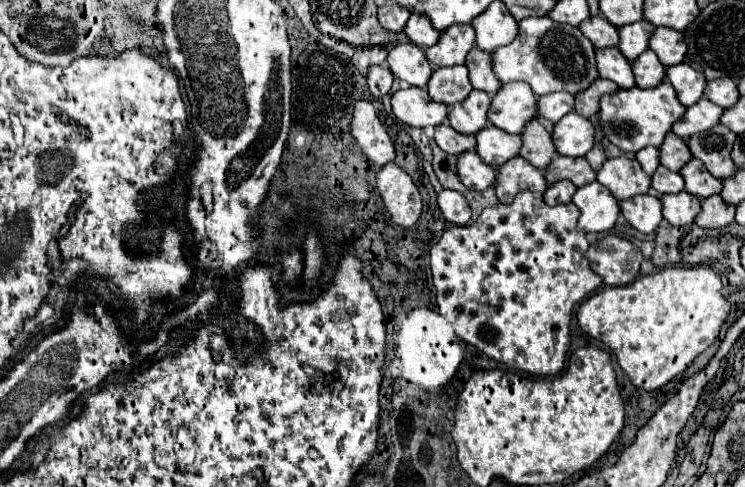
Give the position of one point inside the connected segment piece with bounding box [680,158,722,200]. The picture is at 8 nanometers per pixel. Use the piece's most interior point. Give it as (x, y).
(699, 182)

